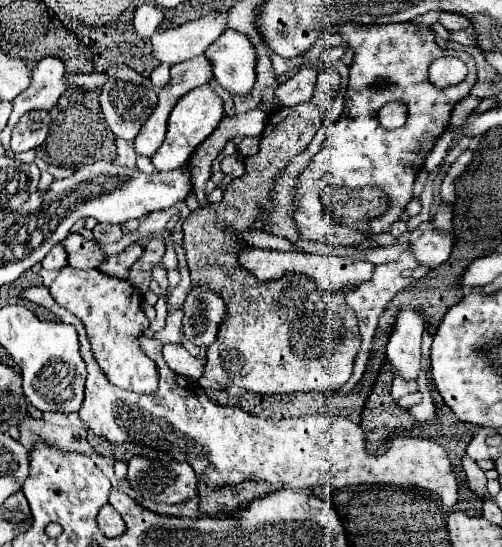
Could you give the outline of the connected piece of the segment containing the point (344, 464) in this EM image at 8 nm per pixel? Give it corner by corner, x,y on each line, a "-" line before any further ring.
30,287
20,297
48,307
62,323
70,323
78,329
82,359
88,367
86,399
78,415
88,429
110,443
142,443
158,451
168,451
174,461
190,463
198,475
198,481
202,481
206,487
228,487
248,479
260,479
268,483
282,483
284,489
296,487
296,491
310,489
314,485
330,485
338,487
340,493
362,495
376,493
378,485
394,485
380,487
380,491
388,489
390,493
404,493
404,487
420,487
438,495
440,503
448,501
446,489
448,483
456,483
456,475
448,453
440,443
432,443
432,439
424,437
400,435
380,455
366,451
364,431
358,423
368,397
360,385
348,395
336,391
336,403
326,405
324,415
292,415
292,419
280,421
262,419
240,407
212,403
196,381
176,375
164,363
160,351
162,345
158,339
140,335
138,343
142,351
152,357
160,371
162,389
158,389
158,395
136,395
132,391
116,389
106,379
92,355
92,347
88,345
84,323
52,301
48,287

